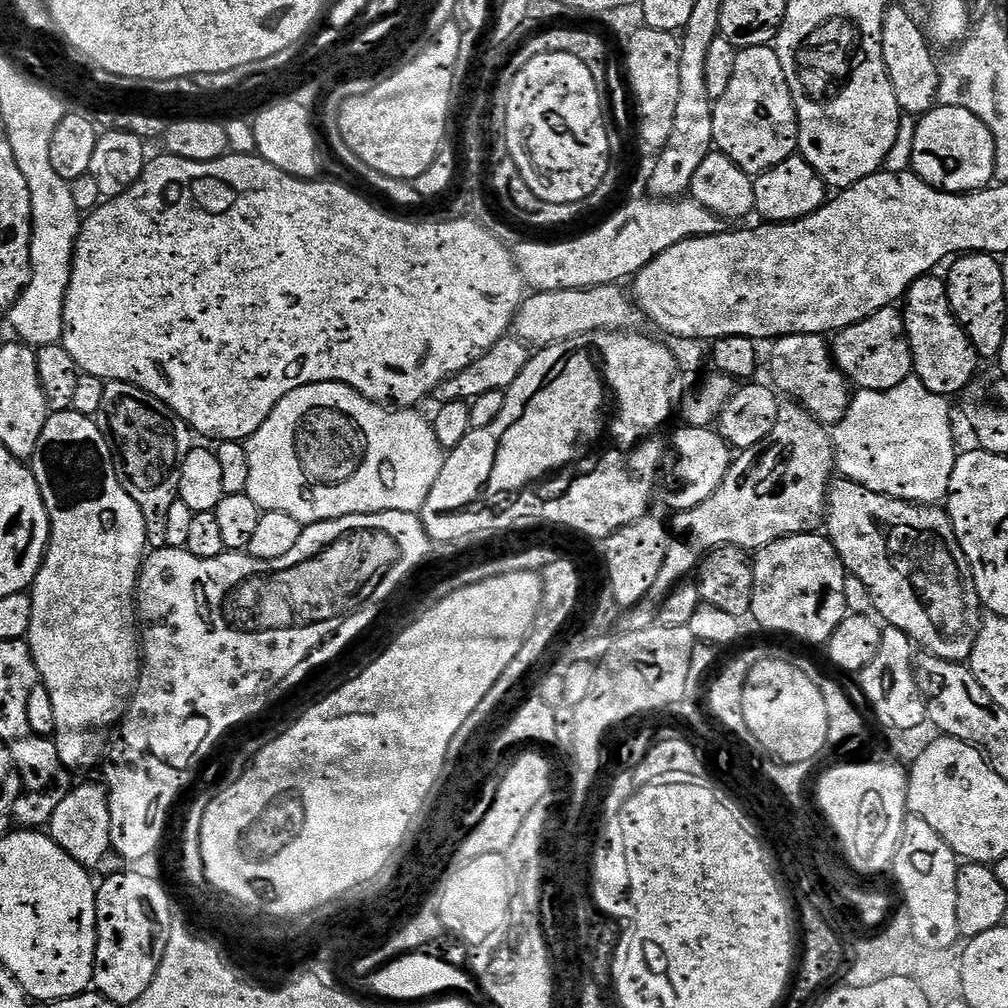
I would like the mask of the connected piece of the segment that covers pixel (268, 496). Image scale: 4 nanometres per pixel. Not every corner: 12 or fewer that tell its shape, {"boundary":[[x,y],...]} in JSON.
{"boundary":[[302,386],[244,444],[301,526],[419,513],[446,452],[418,413]]}

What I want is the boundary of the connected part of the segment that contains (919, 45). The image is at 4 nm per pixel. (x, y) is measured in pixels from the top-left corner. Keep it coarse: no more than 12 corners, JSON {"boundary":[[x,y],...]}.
{"boundary":[[889,7],[882,50],[901,113],[937,107],[941,65],[921,21]]}

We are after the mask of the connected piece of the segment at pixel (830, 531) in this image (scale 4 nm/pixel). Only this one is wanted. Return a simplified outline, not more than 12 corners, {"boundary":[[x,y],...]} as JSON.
{"boundary":[[840,478],[826,535],[875,615],[971,661],[982,605],[943,507]]}

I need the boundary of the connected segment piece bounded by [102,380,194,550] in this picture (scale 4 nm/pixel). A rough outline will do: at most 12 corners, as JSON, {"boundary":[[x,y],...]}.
{"boundary":[[105,383],[116,473],[168,547],[194,433],[138,386]]}

